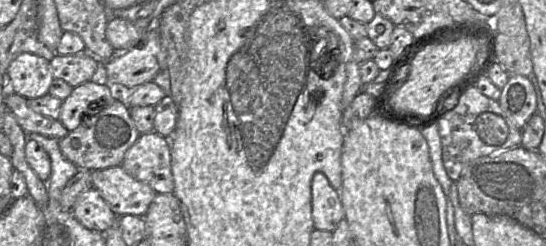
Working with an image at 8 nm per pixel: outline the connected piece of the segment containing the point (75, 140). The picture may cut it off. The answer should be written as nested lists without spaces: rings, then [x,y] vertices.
[[[121,93],[109,106],[89,118],[82,119],[76,129],[59,140],[59,148],[61,153],[79,169],[101,170],[121,165],[126,151],[139,135],[130,117],[130,107],[126,103],[125,95]]]

